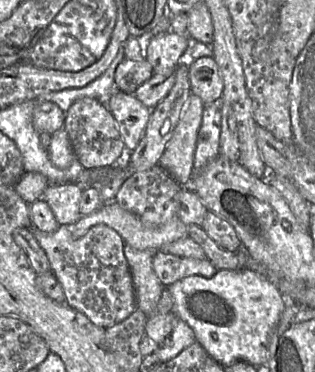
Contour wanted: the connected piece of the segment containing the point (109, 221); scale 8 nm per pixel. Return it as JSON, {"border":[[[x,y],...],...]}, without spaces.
{"border":[[[115,201],[104,204],[100,209],[89,215],[82,216],[75,224],[73,224],[71,231],[72,236],[75,239],[80,238],[91,227],[99,224],[105,224],[114,229],[122,237],[124,243],[139,250],[150,250],[153,252],[161,250],[161,247],[167,243],[189,236],[187,225],[182,222],[179,216],[173,217],[161,226],[149,227],[143,224],[136,214],[125,210]]]}

